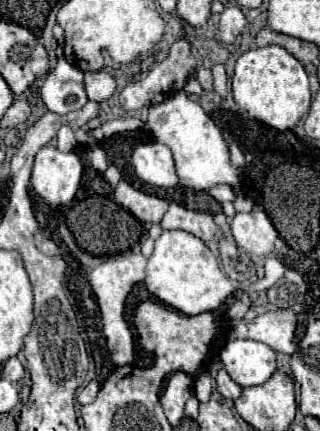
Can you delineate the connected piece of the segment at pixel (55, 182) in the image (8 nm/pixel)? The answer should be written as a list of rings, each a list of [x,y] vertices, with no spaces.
[[[45,145],[35,157],[31,185],[43,201],[51,205],[67,205],[79,189],[81,173],[83,163],[77,153],[61,153],[57,147]]]

